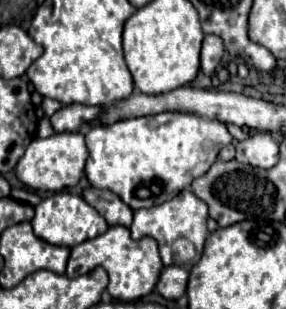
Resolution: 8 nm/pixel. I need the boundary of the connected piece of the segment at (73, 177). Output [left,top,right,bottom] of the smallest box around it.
[16,133,88,191]

